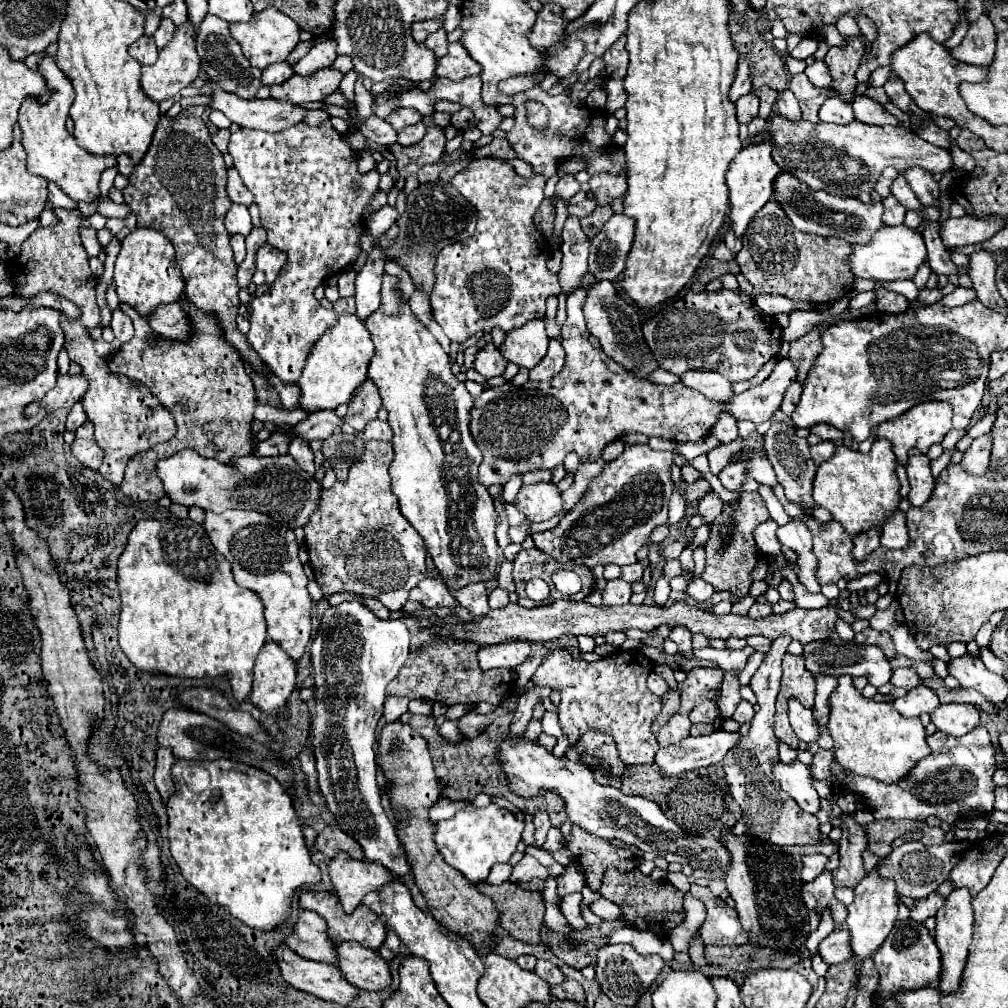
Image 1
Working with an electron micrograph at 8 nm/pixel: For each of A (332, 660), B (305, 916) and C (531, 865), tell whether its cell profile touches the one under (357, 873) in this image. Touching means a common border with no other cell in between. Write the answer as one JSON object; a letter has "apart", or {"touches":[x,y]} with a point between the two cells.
{"A":{"touches":[382,865]},"B":"apart","C":"apart"}

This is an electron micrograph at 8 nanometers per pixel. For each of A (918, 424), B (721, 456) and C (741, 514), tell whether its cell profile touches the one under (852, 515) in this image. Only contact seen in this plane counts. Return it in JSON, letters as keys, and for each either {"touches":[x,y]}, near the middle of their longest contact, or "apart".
{"A":{"touches":[891,447]},"B":"apart","C":"apart"}

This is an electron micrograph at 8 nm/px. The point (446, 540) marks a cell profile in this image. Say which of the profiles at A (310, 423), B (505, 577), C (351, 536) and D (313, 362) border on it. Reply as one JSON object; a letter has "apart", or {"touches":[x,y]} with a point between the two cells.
{"A":"apart","B":{"touches":[498,567]},"C":{"touches":[398,502]},"D":{"touches":[373,347]}}

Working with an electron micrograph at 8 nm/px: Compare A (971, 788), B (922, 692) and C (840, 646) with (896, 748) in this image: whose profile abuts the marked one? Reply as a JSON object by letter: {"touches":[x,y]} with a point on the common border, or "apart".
{"A":{"touches":[900,778]},"B":{"touches":[902,714]},"C":{"touches":[845,674]}}

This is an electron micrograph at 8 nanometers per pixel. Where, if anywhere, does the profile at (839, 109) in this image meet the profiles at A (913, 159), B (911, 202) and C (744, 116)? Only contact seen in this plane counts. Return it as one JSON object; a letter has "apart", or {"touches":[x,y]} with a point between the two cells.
{"A":{"touches":[836,123]},"B":"apart","C":"apart"}

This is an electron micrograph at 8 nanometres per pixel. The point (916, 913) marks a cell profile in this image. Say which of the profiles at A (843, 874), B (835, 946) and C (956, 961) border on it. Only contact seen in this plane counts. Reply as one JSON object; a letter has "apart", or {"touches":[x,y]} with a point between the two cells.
{"A":"apart","B":"apart","C":{"touches":[940,908]}}

